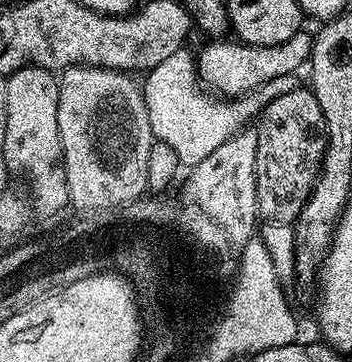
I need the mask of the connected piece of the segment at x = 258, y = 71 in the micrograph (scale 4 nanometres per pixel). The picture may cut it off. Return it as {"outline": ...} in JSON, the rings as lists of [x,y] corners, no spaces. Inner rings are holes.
{"outline":[[[305,30],[298,31],[288,41],[280,45],[256,45],[251,47],[241,41],[210,41],[202,52],[197,52],[198,78],[211,92],[222,97],[237,97],[248,91],[256,91],[260,85],[276,77],[293,75],[301,72],[310,62],[313,38]]]}

